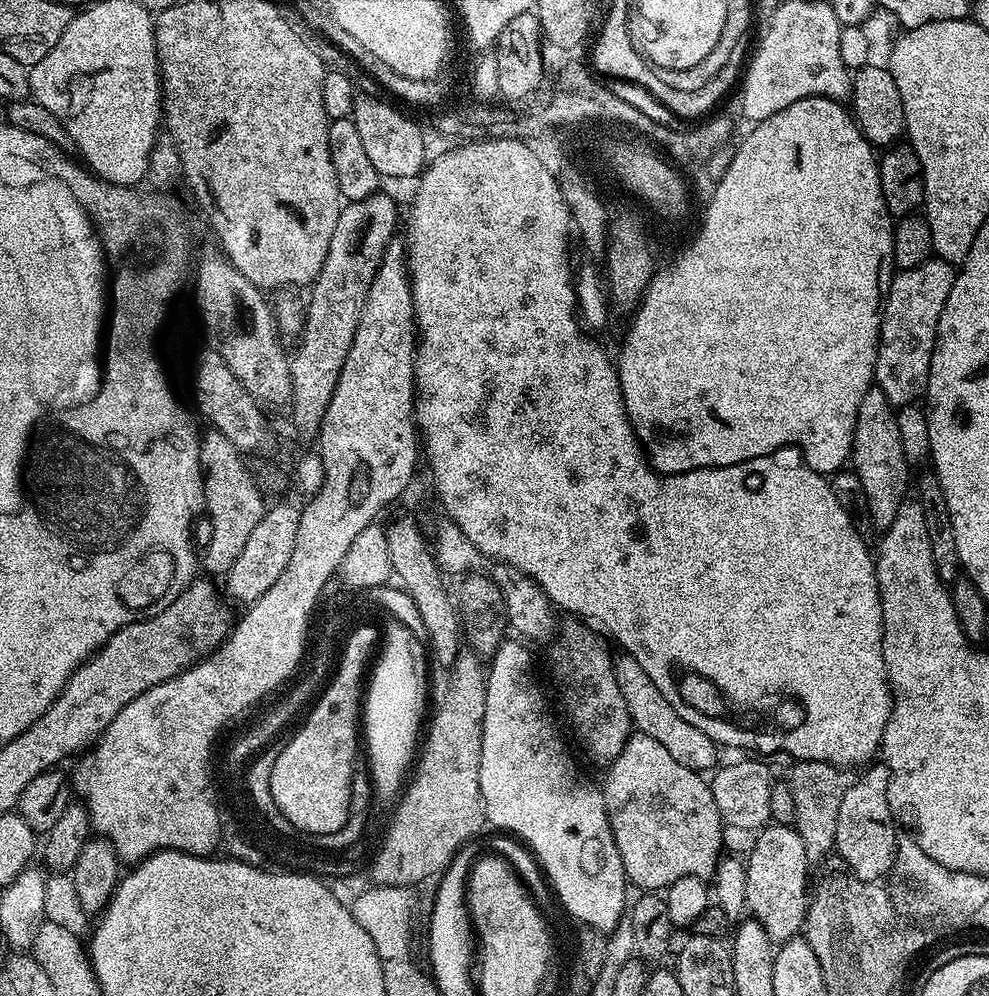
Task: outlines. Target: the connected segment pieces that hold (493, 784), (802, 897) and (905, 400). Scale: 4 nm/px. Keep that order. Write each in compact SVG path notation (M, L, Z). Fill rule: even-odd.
M519 639L500 640L500 646L487 665L486 714L482 722L482 754L478 782L484 799L484 815L489 825L505 828L508 834L523 833L539 848L544 861L540 867L549 884L557 890L559 907L565 908L573 921L588 924L601 934L611 934L626 916L630 881L624 872L618 842L610 830L604 793L580 773L532 669L532 652Z
M773 823L756 838L752 853L746 857L746 908L762 926L762 930L766 930L773 945L779 946L801 935L810 903L810 863L802 838L792 826Z
M929 258L913 268L901 268L893 275L888 297L884 299L874 384L894 406L912 404L927 393L938 318L942 318L942 306L950 298L950 286L954 286L956 274L957 269L945 260Z

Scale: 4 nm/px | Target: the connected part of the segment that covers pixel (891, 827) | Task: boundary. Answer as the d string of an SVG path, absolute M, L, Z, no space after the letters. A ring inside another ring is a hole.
M876 762L861 772L864 773L853 779L846 790L845 798L842 799L842 806L839 807L834 852L836 856L838 854L844 859L843 867L853 876L876 882L884 878L880 876L893 871L898 826L888 801L888 767L883 762Z

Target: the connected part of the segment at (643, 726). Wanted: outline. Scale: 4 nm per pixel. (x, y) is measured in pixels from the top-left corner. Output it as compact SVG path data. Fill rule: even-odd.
M620 654L615 657L615 661L618 686L622 690L622 698L626 698L626 710L632 719L633 729L654 738L654 742L660 743L676 761L682 762L682 766L690 766L690 770L704 774L715 769L718 764L718 745L706 734L702 734L698 726L690 726L690 722L686 722L686 718L682 718L682 714L678 714L678 710L666 702L662 690L654 686L646 670L638 666L633 656Z

